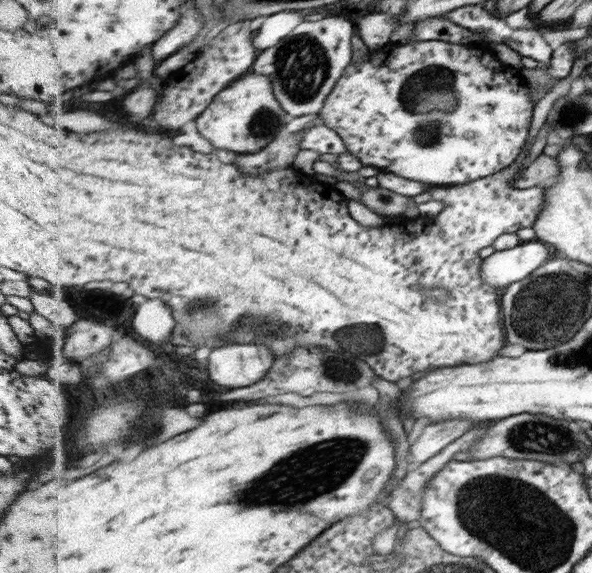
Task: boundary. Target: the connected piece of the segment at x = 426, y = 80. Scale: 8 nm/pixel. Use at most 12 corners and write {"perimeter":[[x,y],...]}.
{"perimeter":[[421,41],[352,61],[324,124],[454,188],[519,161],[528,81]]}

